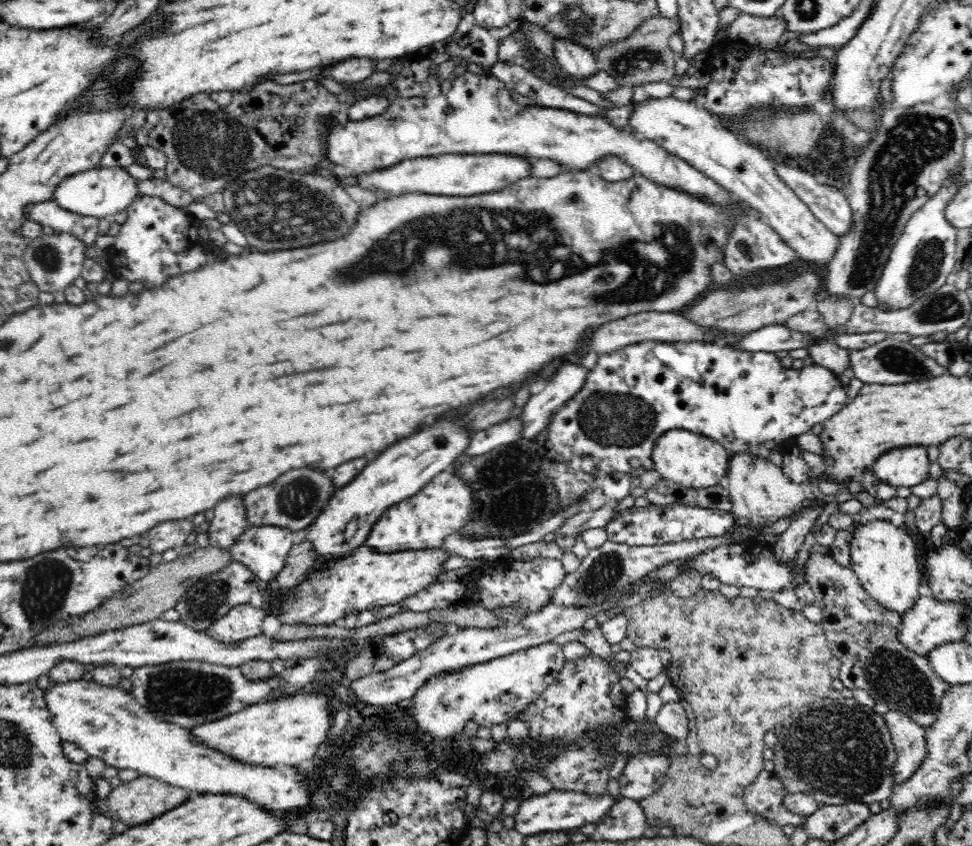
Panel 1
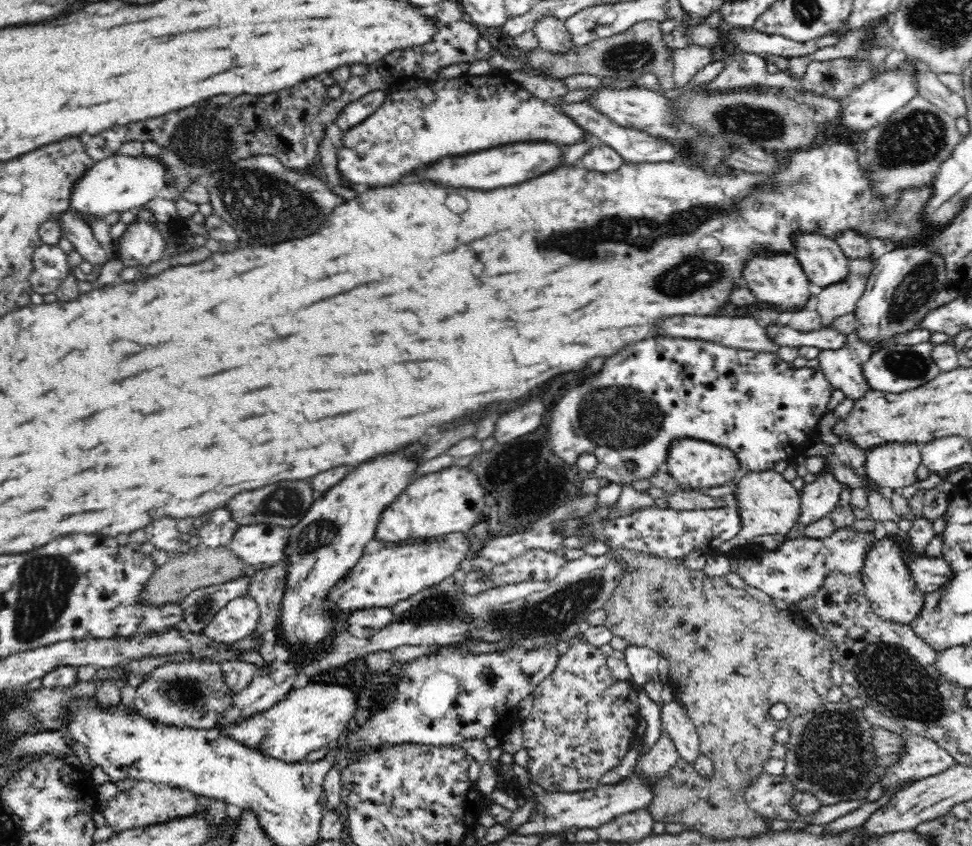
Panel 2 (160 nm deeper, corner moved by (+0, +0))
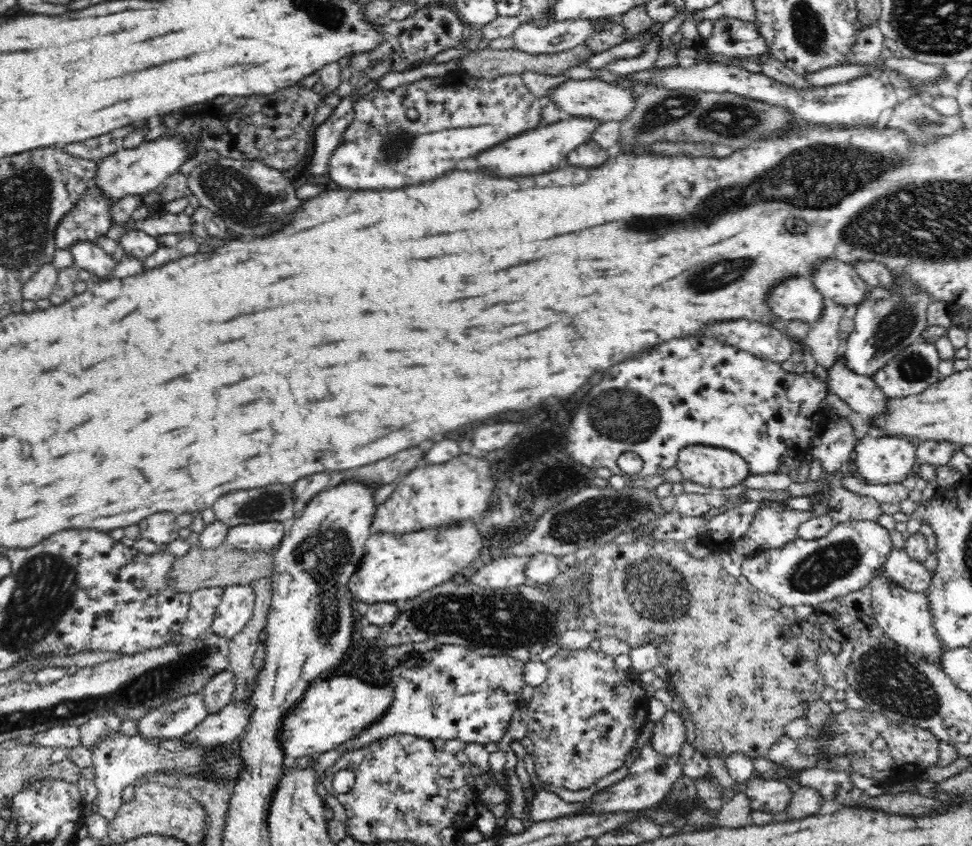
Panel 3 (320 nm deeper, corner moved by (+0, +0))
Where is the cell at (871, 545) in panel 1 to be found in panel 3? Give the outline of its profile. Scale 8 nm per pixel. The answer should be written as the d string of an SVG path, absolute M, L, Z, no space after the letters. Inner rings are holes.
M881 572L870 581L867 592L870 595L877 623L884 634L897 646L906 647L907 652L919 660L932 661L941 667L941 658L947 648L944 647L943 641L935 633L933 614L926 593L910 592L908 589L892 583L890 579L886 579Z

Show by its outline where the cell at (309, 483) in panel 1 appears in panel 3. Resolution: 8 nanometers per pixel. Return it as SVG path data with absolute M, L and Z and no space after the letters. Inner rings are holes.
M272 484L256 490L236 490L214 504L215 520L229 527L256 522L293 520L294 498L290 486Z

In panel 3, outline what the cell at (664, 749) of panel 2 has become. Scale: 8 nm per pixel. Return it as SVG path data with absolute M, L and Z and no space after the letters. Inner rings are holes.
M675 708L666 710L661 720L655 722L649 742L658 754L679 754L682 745L686 743L686 727L683 722L684 718Z

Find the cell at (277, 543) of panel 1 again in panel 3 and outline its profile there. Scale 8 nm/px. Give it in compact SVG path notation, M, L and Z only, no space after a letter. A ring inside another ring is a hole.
M283 521L256 522L252 524L239 524L229 527L225 542L232 548L255 551L258 547L269 545L273 549L279 547L280 541L289 530Z

